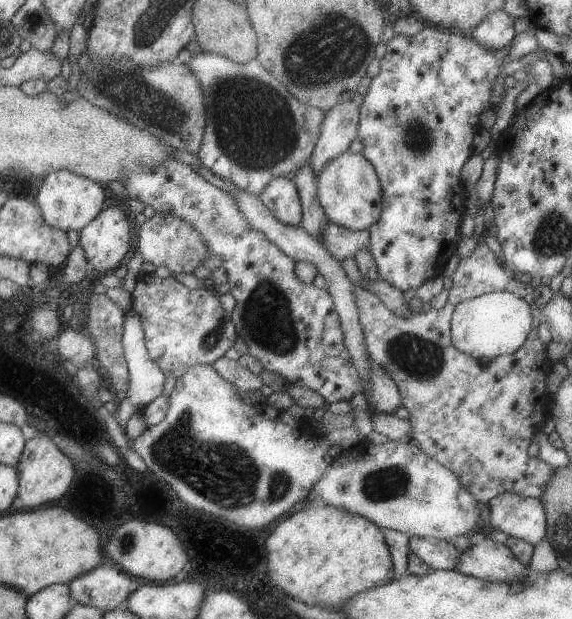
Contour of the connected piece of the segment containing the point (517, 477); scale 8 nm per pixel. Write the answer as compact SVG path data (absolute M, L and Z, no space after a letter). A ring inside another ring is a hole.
M476 237L476 241L478 247L466 259L460 259L452 275L448 301L438 311L412 311L400 317L360 285L354 287L354 301L370 361L380 365L380 369L396 383L402 407L410 413L412 441L428 457L450 469L460 485L484 507L502 493L540 499L552 481L554 467L526 453L530 439L546 421L544 403L548 403L548 399L544 401L540 395L544 393L548 377L544 369L550 369L546 345L538 339L542 317L532 301L534 287L508 277L482 239ZM498 291L508 291L530 305L532 331L512 355L502 355L492 361L476 361L452 345L450 315L458 303Z

